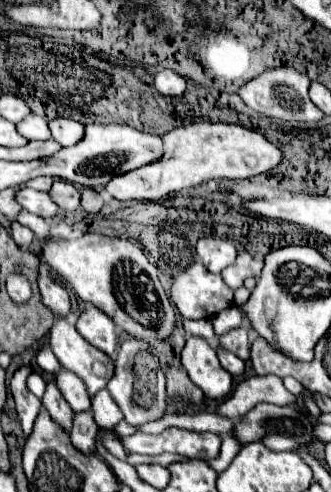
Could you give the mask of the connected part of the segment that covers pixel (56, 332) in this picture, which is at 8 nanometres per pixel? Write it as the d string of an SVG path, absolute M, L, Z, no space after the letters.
M56 316L50 328L50 346L62 368L84 378L90 396L106 388L114 374L114 362L102 350L88 344L66 318Z

